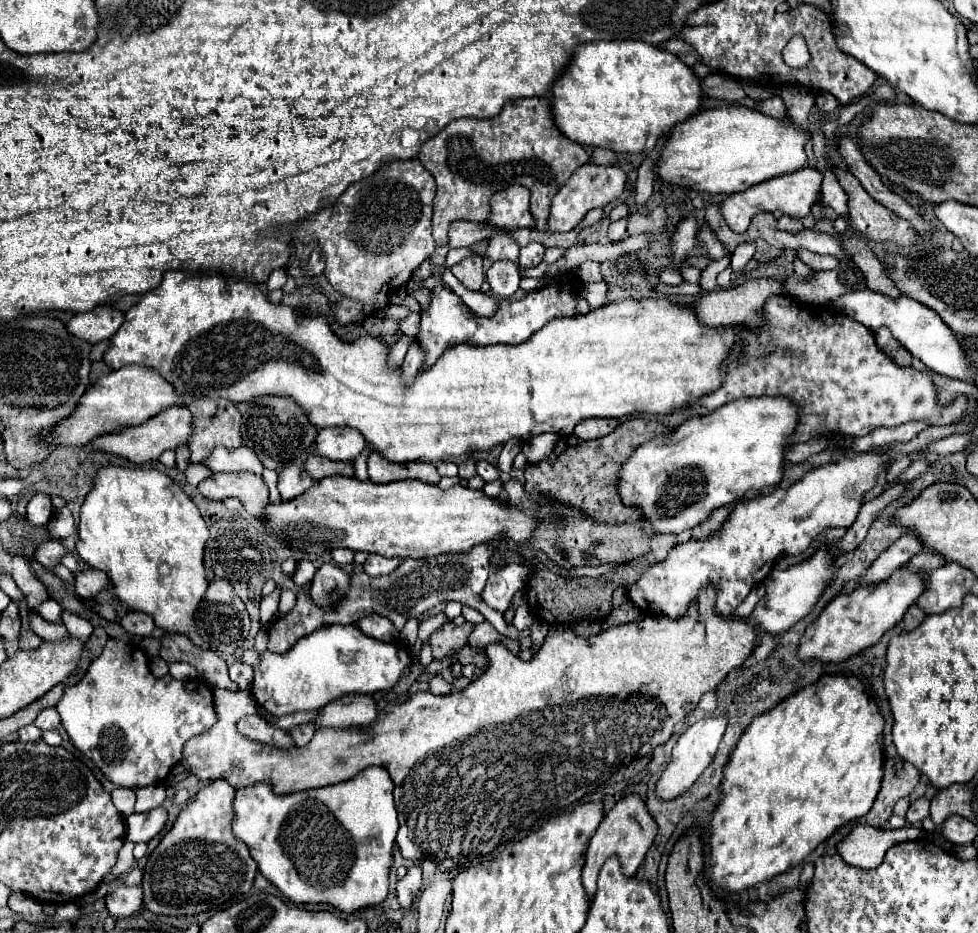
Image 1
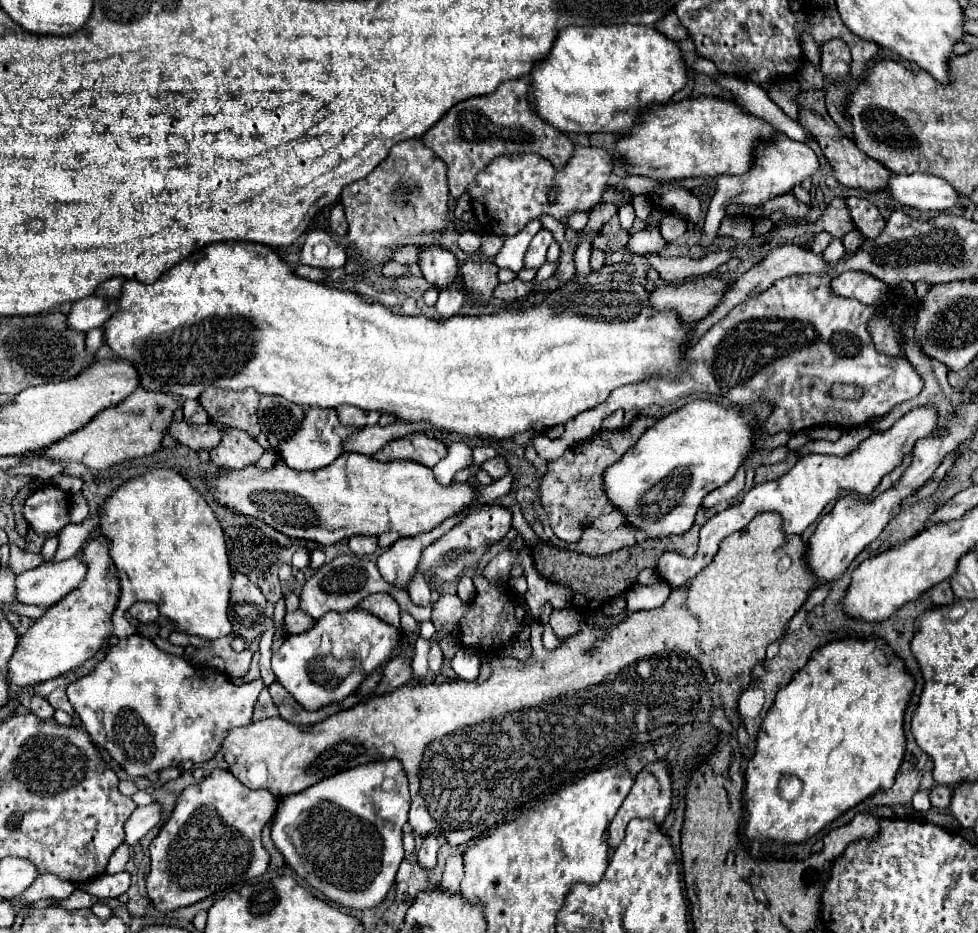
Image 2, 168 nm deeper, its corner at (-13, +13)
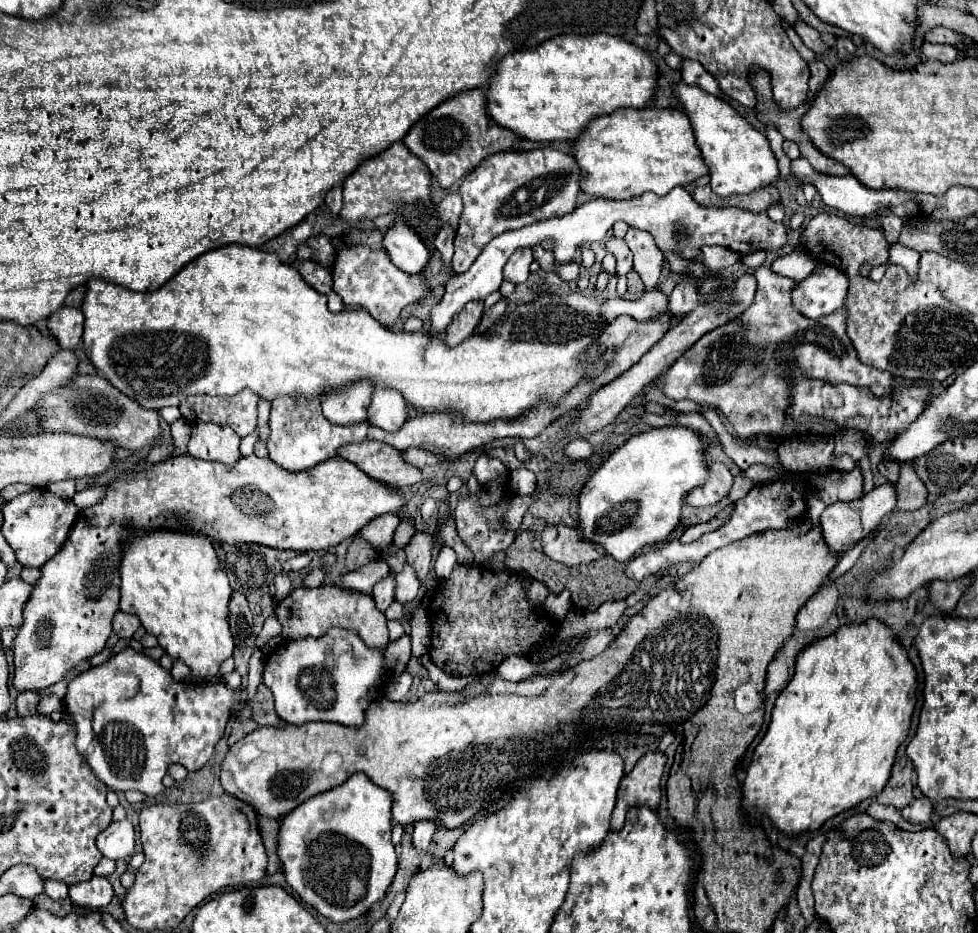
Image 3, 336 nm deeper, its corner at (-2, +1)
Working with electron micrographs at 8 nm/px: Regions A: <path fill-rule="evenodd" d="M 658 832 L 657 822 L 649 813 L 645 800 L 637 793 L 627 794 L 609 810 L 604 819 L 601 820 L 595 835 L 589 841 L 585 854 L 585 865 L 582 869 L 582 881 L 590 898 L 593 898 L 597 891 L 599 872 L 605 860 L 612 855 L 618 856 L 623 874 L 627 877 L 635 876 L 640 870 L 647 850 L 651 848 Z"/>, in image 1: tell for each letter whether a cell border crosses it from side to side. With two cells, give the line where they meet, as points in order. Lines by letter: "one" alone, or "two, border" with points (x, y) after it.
A: one

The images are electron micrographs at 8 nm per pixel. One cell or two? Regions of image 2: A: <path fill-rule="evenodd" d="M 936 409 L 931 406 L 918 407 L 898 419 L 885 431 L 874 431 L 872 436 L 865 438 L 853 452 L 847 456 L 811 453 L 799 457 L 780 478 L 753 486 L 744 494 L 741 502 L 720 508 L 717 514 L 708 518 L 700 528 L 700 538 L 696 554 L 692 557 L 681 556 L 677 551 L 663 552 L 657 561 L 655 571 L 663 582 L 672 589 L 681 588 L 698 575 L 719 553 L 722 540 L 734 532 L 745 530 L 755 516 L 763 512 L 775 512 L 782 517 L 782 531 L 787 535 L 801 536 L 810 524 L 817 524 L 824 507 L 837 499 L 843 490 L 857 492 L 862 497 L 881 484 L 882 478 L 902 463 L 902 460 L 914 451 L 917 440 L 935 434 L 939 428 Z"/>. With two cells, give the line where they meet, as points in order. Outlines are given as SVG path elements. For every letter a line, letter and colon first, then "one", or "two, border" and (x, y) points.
A: one

